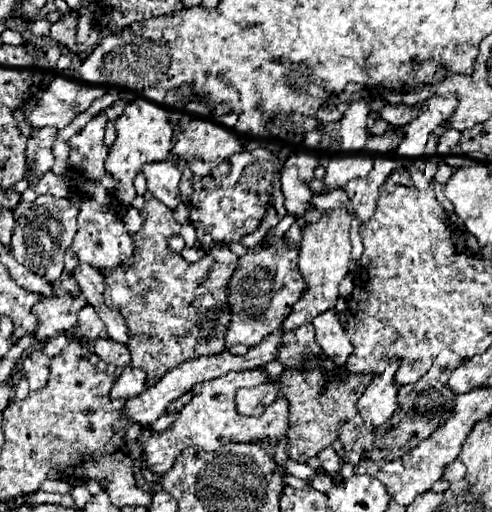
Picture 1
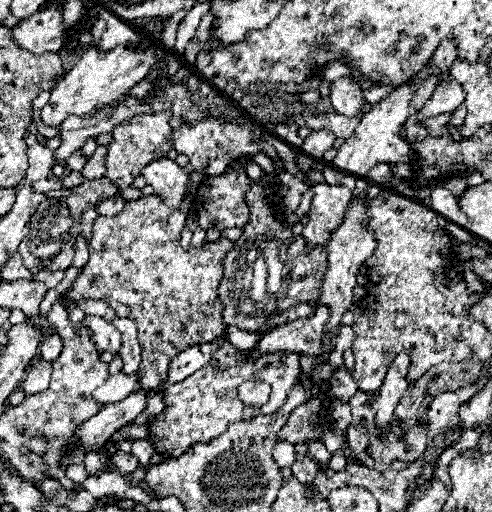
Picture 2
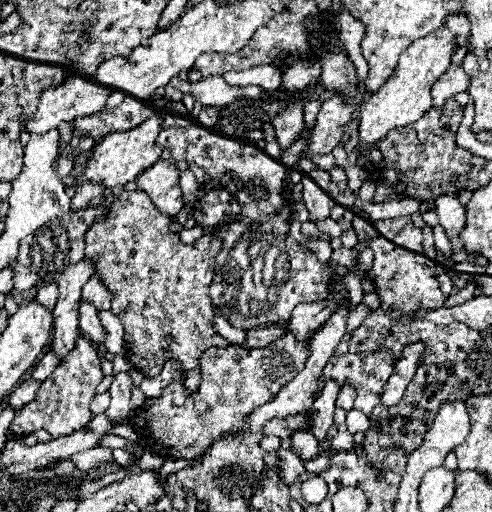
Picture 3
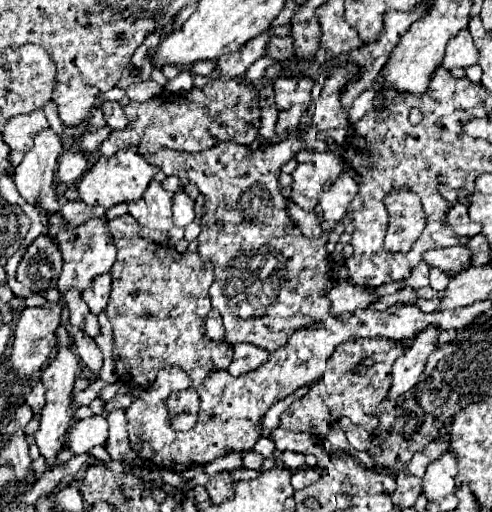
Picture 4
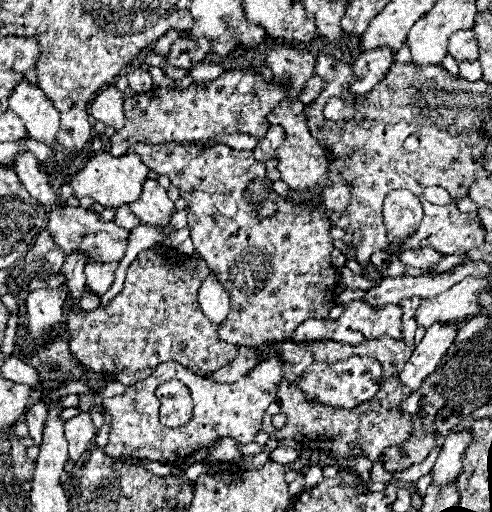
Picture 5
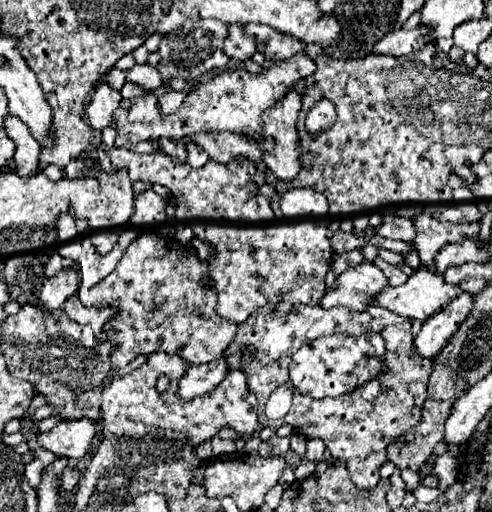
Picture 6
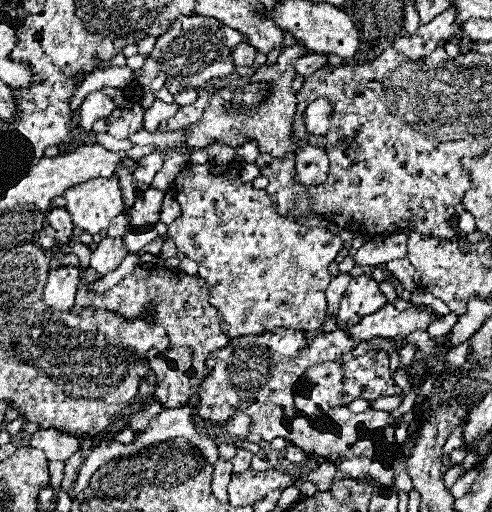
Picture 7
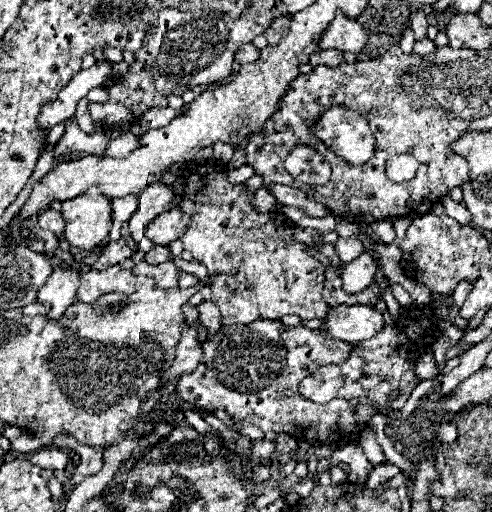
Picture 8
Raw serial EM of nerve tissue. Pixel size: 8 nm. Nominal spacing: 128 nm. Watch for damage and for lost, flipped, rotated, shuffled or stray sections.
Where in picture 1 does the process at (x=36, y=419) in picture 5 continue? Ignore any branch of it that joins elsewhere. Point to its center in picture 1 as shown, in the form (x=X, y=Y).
(x=56, y=346)

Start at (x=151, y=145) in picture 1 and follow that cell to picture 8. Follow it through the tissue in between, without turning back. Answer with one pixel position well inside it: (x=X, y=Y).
(x=88, y=218)

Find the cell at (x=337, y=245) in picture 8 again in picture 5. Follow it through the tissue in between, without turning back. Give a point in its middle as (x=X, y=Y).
(x=421, y=258)

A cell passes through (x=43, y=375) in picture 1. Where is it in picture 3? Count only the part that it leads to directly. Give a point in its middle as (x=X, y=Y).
(x=26, y=391)

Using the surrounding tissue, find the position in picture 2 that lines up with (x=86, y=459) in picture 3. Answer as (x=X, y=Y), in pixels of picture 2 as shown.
(x=88, y=457)

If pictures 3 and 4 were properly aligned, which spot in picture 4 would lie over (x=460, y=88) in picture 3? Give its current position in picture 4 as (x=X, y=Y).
(x=464, y=72)

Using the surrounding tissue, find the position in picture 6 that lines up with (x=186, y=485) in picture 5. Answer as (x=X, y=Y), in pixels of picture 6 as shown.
(x=183, y=472)

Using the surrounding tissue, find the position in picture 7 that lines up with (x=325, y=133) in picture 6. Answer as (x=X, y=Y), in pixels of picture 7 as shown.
(x=326, y=130)

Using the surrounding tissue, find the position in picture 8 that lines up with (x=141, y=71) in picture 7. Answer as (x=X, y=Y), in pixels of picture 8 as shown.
(x=140, y=79)

